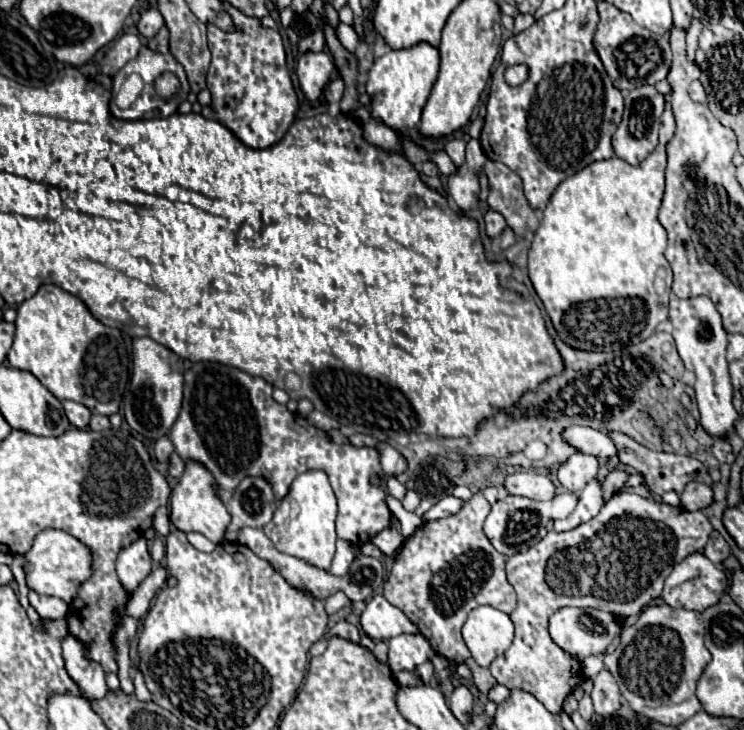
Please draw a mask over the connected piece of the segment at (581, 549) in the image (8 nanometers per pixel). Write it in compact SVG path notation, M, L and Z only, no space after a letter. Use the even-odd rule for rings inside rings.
M617 492L593 520L569 532L549 532L537 546L507 558L507 580L517 594L517 608L511 612L515 638L511 648L491 662L489 670L493 678L507 688L523 688L531 692L549 712L561 712L565 696L581 682L583 672L581 664L573 656L553 644L547 632L549 616L563 606L597 608L617 618L637 616L651 600L661 596L663 582L677 562L693 552L703 552L711 532L713 526L703 512L687 512L683 508L673 508L665 502L655 502L631 492Z

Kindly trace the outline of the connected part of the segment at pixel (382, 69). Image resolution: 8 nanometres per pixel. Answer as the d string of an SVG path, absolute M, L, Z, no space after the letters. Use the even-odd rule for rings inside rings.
M421 42L405 50L391 50L377 58L367 74L367 94L371 98L371 116L391 130L403 134L421 120L421 110L429 98L439 72L439 50Z

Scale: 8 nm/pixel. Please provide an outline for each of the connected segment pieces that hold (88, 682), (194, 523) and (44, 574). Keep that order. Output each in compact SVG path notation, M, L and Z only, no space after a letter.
M67 636L63 640L63 660L69 676L81 688L81 692L87 694L89 700L103 700L107 696L109 688L105 684L105 674L101 666L87 660L85 646L75 636Z
M187 462L185 466L185 472L181 476L181 480L177 482L177 486L173 488L171 492L171 524L189 534L189 532L199 532L203 536L207 536L211 542L221 542L223 540L223 532L231 520L225 504L215 496L215 482L213 482L213 476L197 462Z
M43 530L35 536L33 546L23 554L23 568L29 590L37 594L57 596L67 604L77 596L77 588L91 576L91 552L77 538L63 530Z

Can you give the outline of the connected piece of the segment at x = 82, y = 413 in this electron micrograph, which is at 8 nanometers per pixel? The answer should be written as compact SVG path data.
M65 400L63 408L65 408L65 414L67 414L67 418L73 426L77 426L77 428L87 428L89 426L89 418L91 418L89 408L85 408L79 402L71 402L71 400Z

